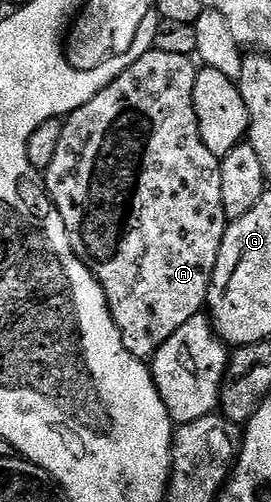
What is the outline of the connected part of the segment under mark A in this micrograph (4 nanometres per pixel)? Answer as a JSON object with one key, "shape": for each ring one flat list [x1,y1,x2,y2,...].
{"shape":[[155,48,134,60,134,64,123,70,109,86,102,88,98,96,67,115,62,140,58,142,58,152,54,152,54,160,50,160,46,171,48,195,52,197,58,212,62,212,62,220,66,220,66,232,70,232,70,244,74,244,74,252,92,268,96,279,104,285,108,306,112,309,112,318,122,332,122,340,130,353,141,360,152,359,162,348,162,344,166,344,166,340,170,340,170,336,174,336,174,332,178,332,178,328,186,324,186,320,205,309,214,268,218,264,218,252,222,248,224,233,229,224,222,202,221,159,214,152,210,152,210,148,206,148,194,108,194,80,197,69,197,63,191,57]]}

